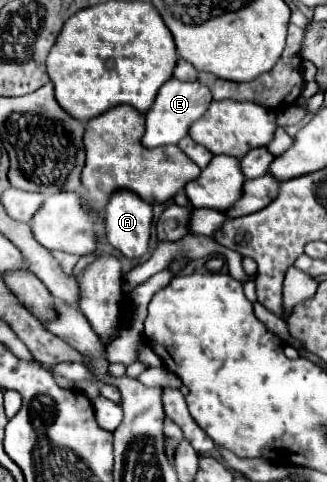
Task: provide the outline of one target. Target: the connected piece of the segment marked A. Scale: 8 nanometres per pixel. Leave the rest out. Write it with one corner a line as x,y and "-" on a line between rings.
115,190
105,208
107,240
127,258
147,252
153,208
131,190

